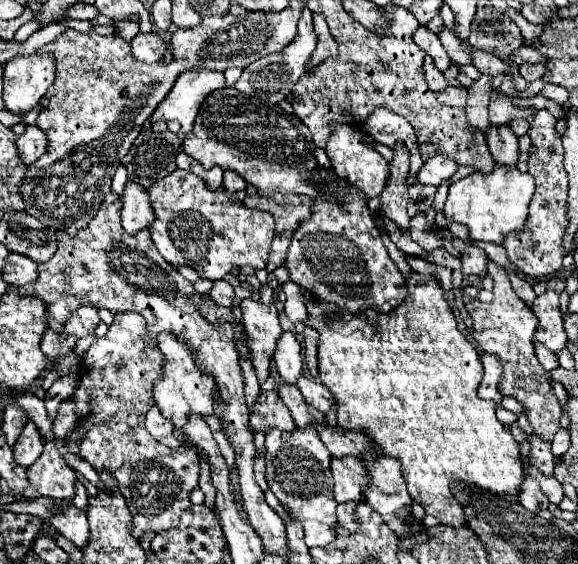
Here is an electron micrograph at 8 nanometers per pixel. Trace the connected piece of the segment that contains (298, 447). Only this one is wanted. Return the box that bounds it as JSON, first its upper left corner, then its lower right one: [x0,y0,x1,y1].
[265,427,337,547]

